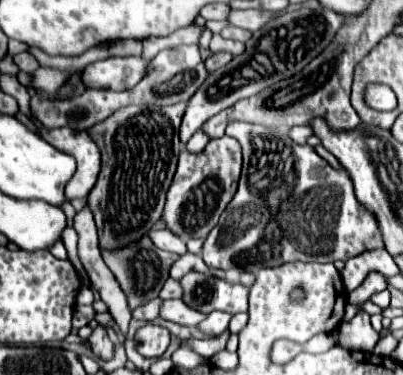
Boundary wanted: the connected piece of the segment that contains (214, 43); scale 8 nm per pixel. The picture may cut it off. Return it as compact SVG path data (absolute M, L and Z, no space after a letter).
M213 35L209 49L211 49L213 53L219 53L219 51L229 51L229 53L237 55L237 53L241 53L241 51L243 51L243 45L241 45L241 43L239 43L239 45L235 45L235 41L227 41L227 39L223 39L221 35Z

